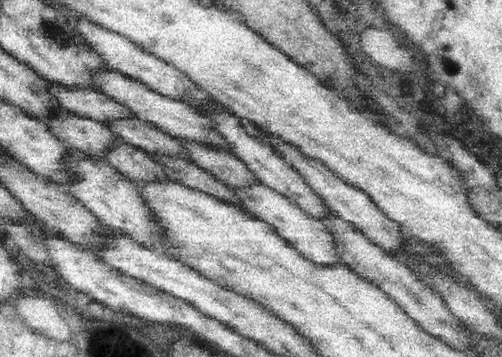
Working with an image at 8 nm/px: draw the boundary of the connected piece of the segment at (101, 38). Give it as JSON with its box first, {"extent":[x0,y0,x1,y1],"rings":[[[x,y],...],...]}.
{"extent":[75,16,286,159],"rings":[[[80,16],[78,20],[75,21],[80,24],[82,32],[87,36],[87,39],[104,54],[105,59],[120,71],[122,75],[127,76],[133,81],[139,81],[139,83],[145,85],[145,87],[155,91],[159,95],[175,99],[175,101],[181,101],[183,103],[189,104],[195,111],[211,117],[213,114],[220,112],[223,116],[234,116],[237,118],[237,122],[241,124],[241,128],[252,137],[252,139],[257,140],[257,142],[262,142],[267,144],[275,154],[281,156],[281,158],[286,159],[284,154],[284,149],[276,141],[272,141],[271,137],[267,135],[259,126],[250,119],[246,117],[241,117],[236,115],[230,107],[220,101],[210,93],[207,93],[204,89],[201,89],[184,71],[177,69],[174,65],[163,61],[155,55],[147,53],[145,50],[141,49],[132,39],[121,35],[107,28],[103,28],[98,24],[95,24],[88,18]]]}

